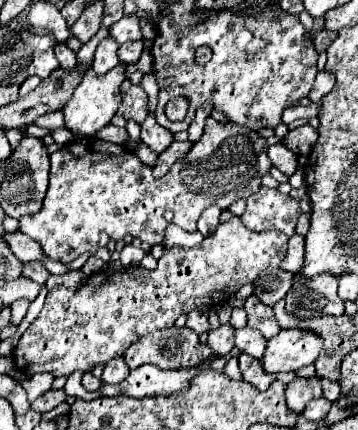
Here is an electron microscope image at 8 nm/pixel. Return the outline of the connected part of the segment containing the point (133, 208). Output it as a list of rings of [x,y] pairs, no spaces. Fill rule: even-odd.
[[[211,116],[205,122],[203,136],[163,178],[153,178],[151,166],[127,152],[127,148],[117,148],[97,136],[75,138],[51,154],[49,188],[41,212],[23,216],[19,224],[21,232],[37,240],[51,260],[63,264],[93,250],[99,242],[99,232],[107,232],[115,242],[129,232],[149,246],[163,244],[169,226],[165,214],[173,214],[171,224],[195,232],[197,218],[205,208],[219,206],[227,210],[235,200],[249,198],[261,188],[261,178],[269,168],[265,138],[239,124],[217,122]],[[93,156],[105,158],[93,162]]]

